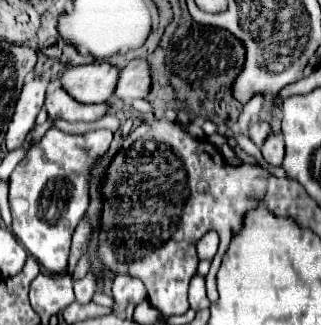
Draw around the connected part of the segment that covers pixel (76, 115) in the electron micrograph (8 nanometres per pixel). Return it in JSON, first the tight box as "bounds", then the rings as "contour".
{"bounds":[46,87,110,123],"contour":[[[50,87],[46,95],[46,109],[48,109],[48,115],[54,119],[92,123],[102,119],[110,111],[110,103],[100,103],[100,105],[78,103],[62,87]]]}

